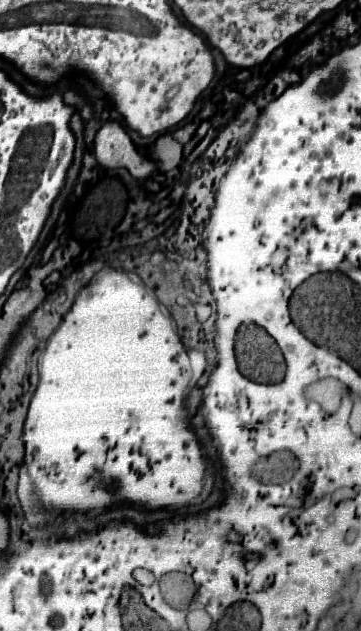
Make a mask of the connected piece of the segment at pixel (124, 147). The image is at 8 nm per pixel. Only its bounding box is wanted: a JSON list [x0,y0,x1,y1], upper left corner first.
[95,122,155,182]

